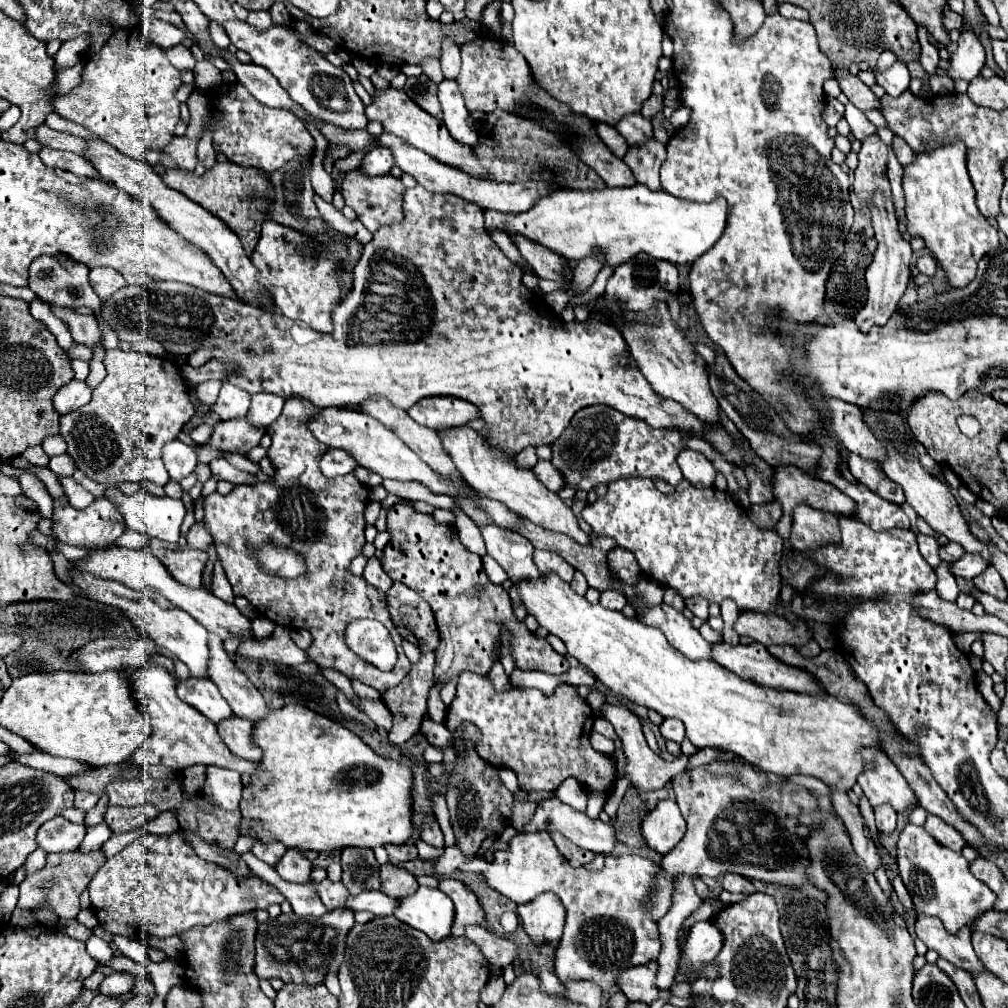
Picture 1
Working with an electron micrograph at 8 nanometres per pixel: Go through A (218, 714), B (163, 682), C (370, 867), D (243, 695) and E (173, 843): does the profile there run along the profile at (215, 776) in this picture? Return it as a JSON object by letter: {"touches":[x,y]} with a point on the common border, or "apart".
{"A":"apart","B":{"touches":[225,768]},"C":"apart","D":"apart","E":"apart"}

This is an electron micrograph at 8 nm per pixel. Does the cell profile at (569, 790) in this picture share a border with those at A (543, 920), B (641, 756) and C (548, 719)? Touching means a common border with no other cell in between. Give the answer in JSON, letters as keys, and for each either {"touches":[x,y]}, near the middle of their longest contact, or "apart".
{"A":"apart","B":"apart","C":{"touches":[573,778]}}

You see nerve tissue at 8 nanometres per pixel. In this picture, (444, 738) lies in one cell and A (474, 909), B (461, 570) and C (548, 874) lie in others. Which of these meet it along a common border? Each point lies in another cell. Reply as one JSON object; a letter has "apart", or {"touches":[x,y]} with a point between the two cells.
{"A":"apart","B":{"touches":[434,720]},"C":"apart"}

